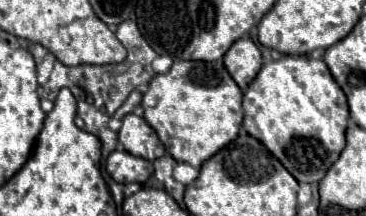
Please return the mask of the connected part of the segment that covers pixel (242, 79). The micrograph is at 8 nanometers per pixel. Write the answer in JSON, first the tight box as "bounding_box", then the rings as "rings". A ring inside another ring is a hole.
{"bounding_box":[223,37,261,91],"rings":[[[241,37],[231,45],[223,61],[239,89],[245,91],[247,85],[255,79],[257,71],[261,69],[261,51],[249,37]]]}

